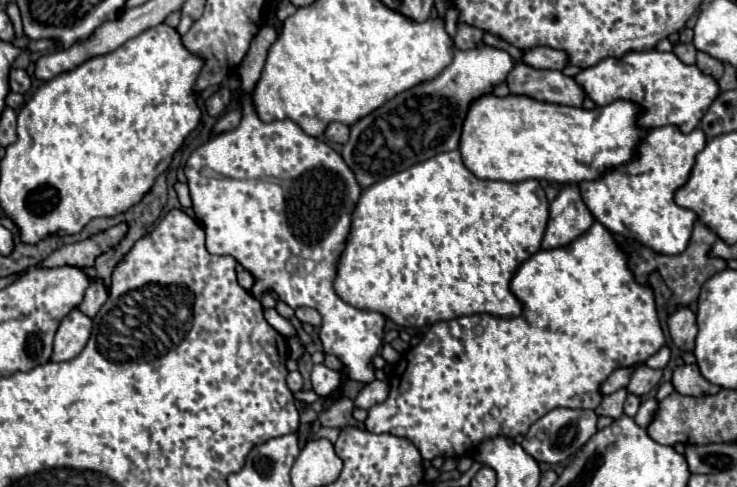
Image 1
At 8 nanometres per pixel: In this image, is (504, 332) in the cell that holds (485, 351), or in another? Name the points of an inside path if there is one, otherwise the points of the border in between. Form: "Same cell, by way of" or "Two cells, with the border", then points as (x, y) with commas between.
Same cell, by way of (488, 333)

